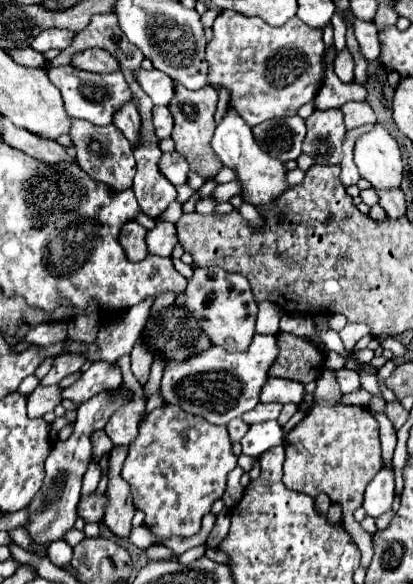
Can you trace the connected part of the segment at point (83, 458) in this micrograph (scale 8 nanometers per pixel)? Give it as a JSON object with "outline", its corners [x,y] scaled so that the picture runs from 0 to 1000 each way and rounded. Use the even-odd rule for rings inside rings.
{"outline":[[[247,670],[232,680],[223,680],[218,687],[208,687],[203,693],[194,693],[189,697],[189,714],[184,714],[184,724],[179,724],[179,741],[169,745],[165,755],[140,755],[131,762],[126,776],[116,779],[116,786],[111,786],[111,817],[102,824],[97,844],[87,844],[87,851],[63,868],[63,875],[68,875],[63,906],[77,920],[77,926],[102,937],[102,940],[82,943],[82,950],[107,954],[121,930],[155,923],[155,916],[179,902],[184,865],[194,858],[194,837],[199,837],[199,817],[203,817],[203,810],[213,803],[213,793],[223,786],[218,745],[223,745],[228,735],[252,735],[266,711],[300,690],[310,690],[310,683],[300,683],[300,687],[271,683],[271,680],[262,680],[257,670]]]}

